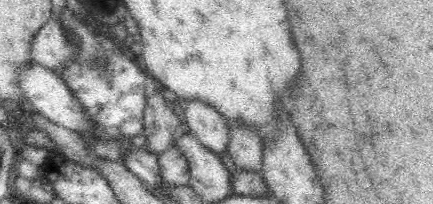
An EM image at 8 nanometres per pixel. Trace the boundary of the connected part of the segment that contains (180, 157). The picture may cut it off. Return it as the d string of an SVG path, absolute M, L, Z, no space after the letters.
M172 144L159 156L160 179L169 186L190 185L187 159L176 144Z

